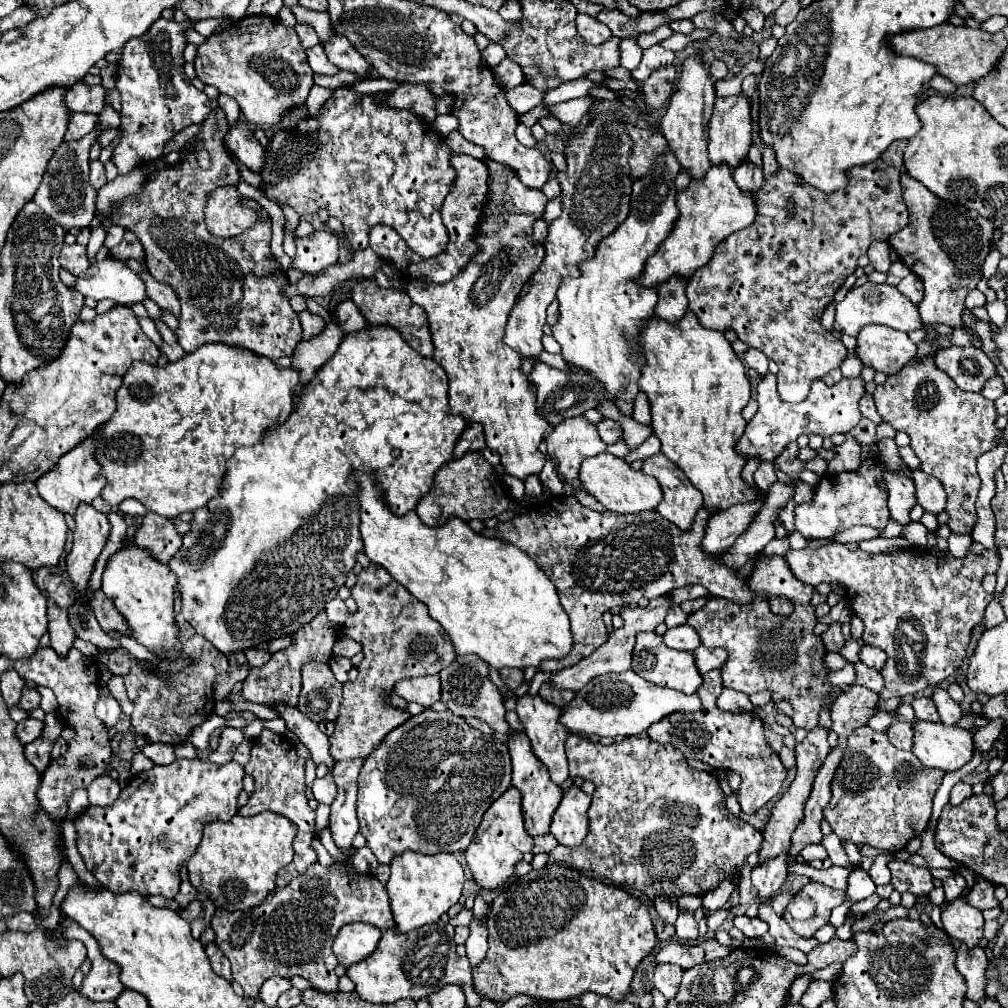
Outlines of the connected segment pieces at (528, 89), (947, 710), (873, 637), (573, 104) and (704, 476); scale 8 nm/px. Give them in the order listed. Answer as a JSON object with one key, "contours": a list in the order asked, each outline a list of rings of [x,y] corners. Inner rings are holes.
{"contours":[[[[521,83],[519,87],[513,87],[507,91],[507,101],[517,113],[527,113],[529,109],[543,103],[545,93],[537,93],[529,83]]],[[[935,689],[933,701],[937,703],[937,711],[939,711],[941,721],[943,721],[945,725],[955,725],[955,723],[963,717],[961,707],[949,697],[949,693],[947,693],[945,689]]],[[[829,543],[819,549],[789,551],[785,559],[793,575],[803,583],[809,583],[815,587],[819,583],[839,581],[847,587],[847,599],[851,601],[851,607],[865,623],[865,633],[863,633],[865,645],[879,647],[887,653],[887,663],[881,671],[885,679],[885,689],[879,693],[881,699],[921,693],[929,687],[935,687],[947,681],[957,671],[957,667],[961,667],[971,639],[971,629],[983,623],[985,609],[993,599],[993,595],[983,591],[981,581],[985,575],[997,573],[999,569],[999,553],[989,549],[983,549],[981,553],[967,551],[963,559],[957,559],[949,551],[945,551],[943,561],[939,561],[937,553],[925,547],[913,547],[913,551],[871,555],[861,549],[849,551],[845,545]]],[[[585,95],[585,97],[579,97],[579,99],[571,99],[571,101],[563,101],[563,103],[557,103],[557,105],[549,105],[547,111],[555,119],[559,119],[563,125],[575,129],[575,127],[579,127],[581,117],[589,111],[593,101],[595,101],[595,97]]],[[[687,311],[685,317],[673,325],[659,317],[651,317],[645,321],[643,331],[637,337],[641,345],[641,353],[645,355],[645,363],[641,365],[639,389],[647,395],[653,417],[653,431],[661,441],[661,453],[671,459],[689,481],[703,493],[703,503],[711,513],[727,509],[735,503],[755,501],[757,489],[751,489],[743,483],[741,471],[745,467],[745,459],[735,453],[735,443],[745,431],[745,419],[741,417],[743,407],[749,403],[749,379],[745,375],[745,367],[735,355],[731,343],[717,329],[707,329],[697,321],[693,311]]]]}

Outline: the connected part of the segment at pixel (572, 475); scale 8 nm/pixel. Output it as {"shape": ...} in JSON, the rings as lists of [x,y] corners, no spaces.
{"shape":[[[577,415],[571,417],[569,421],[561,421],[561,425],[555,425],[553,431],[545,437],[545,445],[547,445],[547,453],[551,459],[557,459],[557,473],[565,485],[565,493],[571,493],[575,489],[581,489],[581,483],[577,479],[579,467],[581,463],[597,453],[603,453],[607,449],[607,445],[597,437],[597,427],[585,419],[585,415]]]}

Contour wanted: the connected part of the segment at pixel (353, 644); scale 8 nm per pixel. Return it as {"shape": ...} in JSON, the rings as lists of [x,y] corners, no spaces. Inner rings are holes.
{"shape":[[[347,636],[338,638],[333,647],[334,656],[343,656],[349,659],[361,651],[362,645]]]}

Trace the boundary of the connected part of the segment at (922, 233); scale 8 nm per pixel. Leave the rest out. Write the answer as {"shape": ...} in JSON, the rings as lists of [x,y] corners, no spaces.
{"shape":[[[901,173],[901,187],[903,187],[903,199],[909,209],[909,223],[905,229],[889,237],[889,245],[925,285],[925,299],[919,303],[919,313],[923,327],[927,329],[927,339],[919,343],[917,351],[917,355],[923,357],[929,353],[931,355],[937,353],[937,349],[933,349],[931,345],[937,333],[929,325],[945,323],[953,329],[961,325],[965,297],[983,279],[981,267],[989,253],[989,239],[993,227],[991,221],[981,217],[977,211],[965,213],[965,209],[959,209],[957,205],[939,199],[929,189],[925,189],[925,185],[911,179],[907,173]]]}

